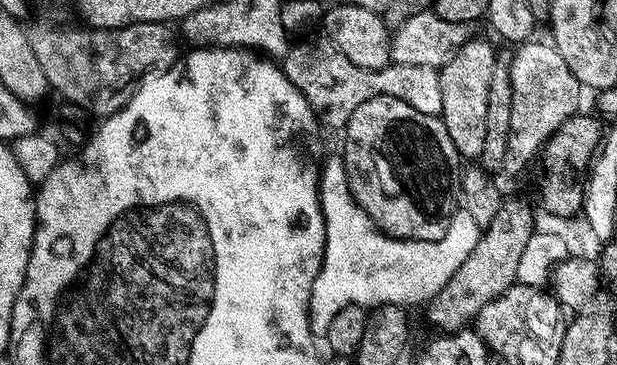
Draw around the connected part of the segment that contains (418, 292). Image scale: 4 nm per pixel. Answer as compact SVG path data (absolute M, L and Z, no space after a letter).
M340 156L323 159L320 171L320 207L326 228L324 259L312 285L310 304L308 305L310 328L313 335L316 336L324 336L327 329L330 328L330 322L334 316L337 316L338 312L348 305L365 308L394 305L410 308L418 302L427 304L450 280L450 276L454 276L454 272L458 272L458 268L462 268L462 264L466 264L466 256L470 256L470 252L474 252L482 233L482 227L476 223L475 216L468 209L460 208L452 215L450 224L441 238L418 240L390 237L372 223L372 217L354 200L346 176L344 160Z

